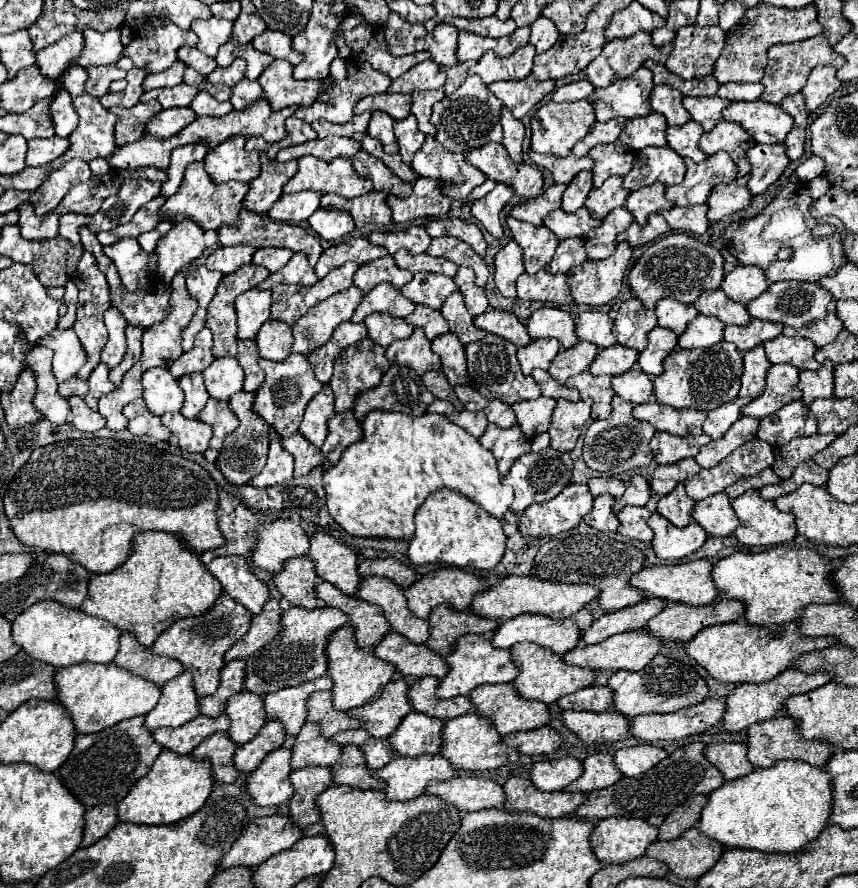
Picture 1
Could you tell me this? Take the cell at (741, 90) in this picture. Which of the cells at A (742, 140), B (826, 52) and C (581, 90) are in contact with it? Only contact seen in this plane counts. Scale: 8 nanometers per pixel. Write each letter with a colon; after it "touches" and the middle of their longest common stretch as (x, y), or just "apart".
A: apart
B: touches (763, 89)
C: apart

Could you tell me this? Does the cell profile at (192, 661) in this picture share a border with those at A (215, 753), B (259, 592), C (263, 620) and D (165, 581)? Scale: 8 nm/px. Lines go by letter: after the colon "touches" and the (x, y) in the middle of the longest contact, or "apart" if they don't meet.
A: apart
B: touches (239, 602)
C: touches (238, 640)
D: touches (187, 617)

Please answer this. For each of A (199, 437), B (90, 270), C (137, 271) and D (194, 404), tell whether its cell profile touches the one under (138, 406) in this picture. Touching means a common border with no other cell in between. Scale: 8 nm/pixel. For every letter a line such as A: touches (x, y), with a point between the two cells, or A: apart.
A: touches (165, 425)
B: apart
C: apart
D: apart

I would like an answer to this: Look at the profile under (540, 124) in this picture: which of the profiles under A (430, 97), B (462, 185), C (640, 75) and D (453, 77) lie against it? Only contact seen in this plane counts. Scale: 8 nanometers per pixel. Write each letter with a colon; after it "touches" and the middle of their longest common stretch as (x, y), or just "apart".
A: apart
B: apart
C: touches (592, 108)
D: apart

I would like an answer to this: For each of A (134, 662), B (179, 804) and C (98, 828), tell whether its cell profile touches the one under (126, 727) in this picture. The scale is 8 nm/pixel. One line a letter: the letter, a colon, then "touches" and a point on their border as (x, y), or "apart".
A: apart
B: touches (141, 777)
C: touches (102, 804)

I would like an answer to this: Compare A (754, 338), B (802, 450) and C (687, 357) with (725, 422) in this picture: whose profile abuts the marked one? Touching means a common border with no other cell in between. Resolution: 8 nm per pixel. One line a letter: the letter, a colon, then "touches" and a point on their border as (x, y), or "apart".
A: apart
B: apart
C: touches (722, 404)

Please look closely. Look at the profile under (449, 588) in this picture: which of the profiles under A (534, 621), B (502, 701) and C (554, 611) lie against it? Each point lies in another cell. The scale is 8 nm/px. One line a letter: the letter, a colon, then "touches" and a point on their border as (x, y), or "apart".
A: apart
B: apart
C: touches (476, 594)

